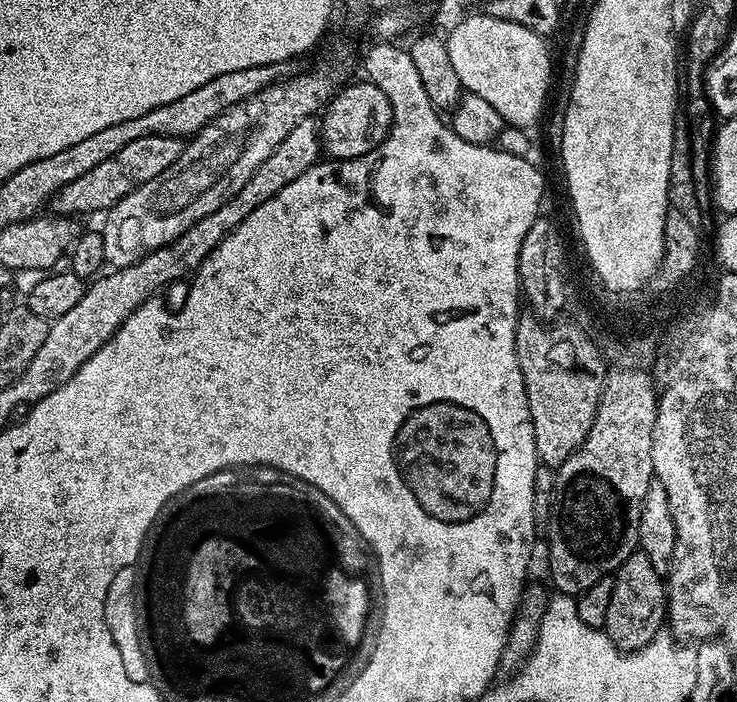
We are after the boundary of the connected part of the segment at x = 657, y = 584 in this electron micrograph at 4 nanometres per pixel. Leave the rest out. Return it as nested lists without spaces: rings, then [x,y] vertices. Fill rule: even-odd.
[[[635,551],[614,574],[612,593],[610,594],[610,610],[606,610],[606,622],[603,631],[622,652],[636,652],[646,646],[662,631],[666,624],[668,597],[666,580],[646,558],[642,551]]]

